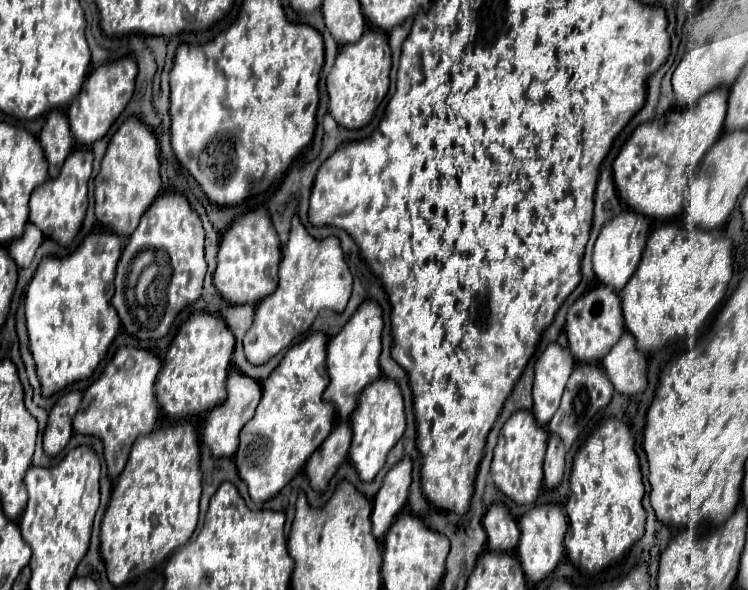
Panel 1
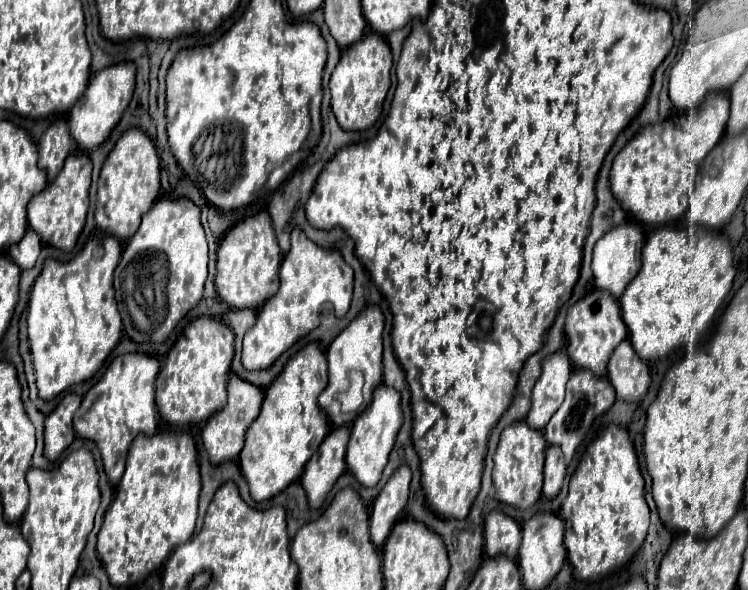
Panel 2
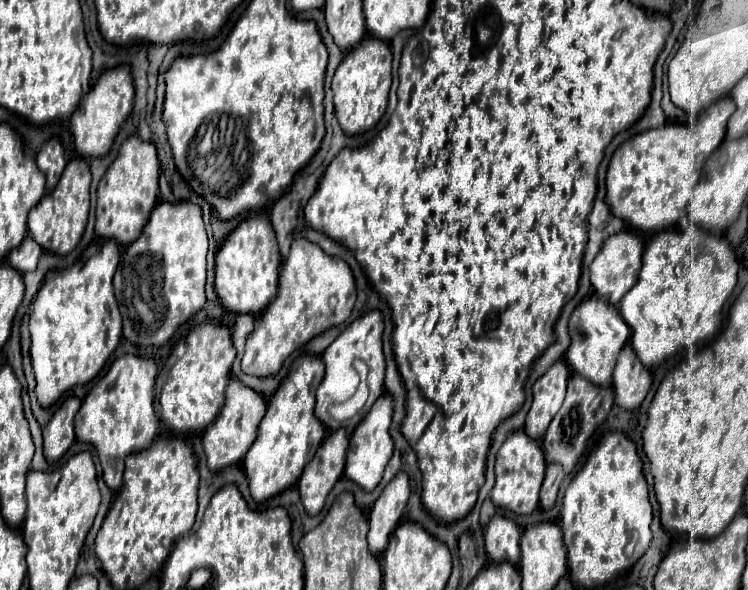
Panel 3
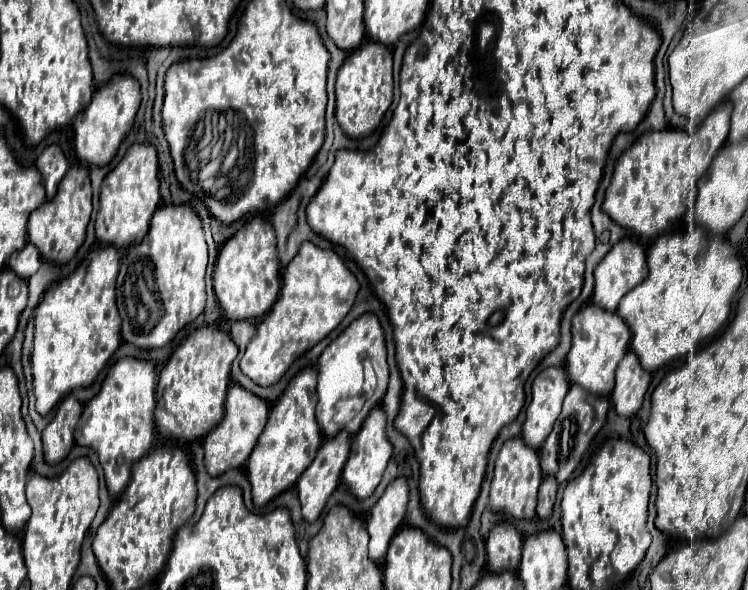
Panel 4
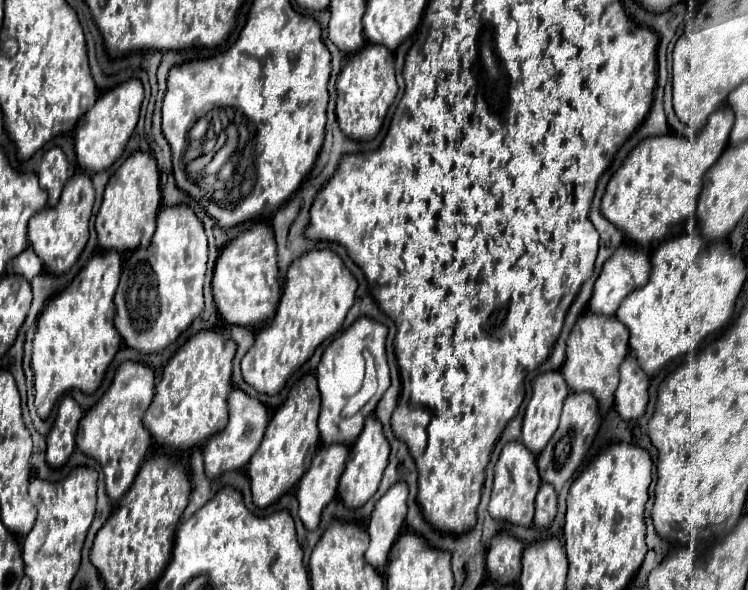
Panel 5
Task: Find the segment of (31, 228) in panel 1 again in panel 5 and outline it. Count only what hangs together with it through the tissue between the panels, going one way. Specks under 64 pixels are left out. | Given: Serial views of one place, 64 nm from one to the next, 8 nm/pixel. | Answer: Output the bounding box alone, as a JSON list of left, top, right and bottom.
[12,248,44,282]

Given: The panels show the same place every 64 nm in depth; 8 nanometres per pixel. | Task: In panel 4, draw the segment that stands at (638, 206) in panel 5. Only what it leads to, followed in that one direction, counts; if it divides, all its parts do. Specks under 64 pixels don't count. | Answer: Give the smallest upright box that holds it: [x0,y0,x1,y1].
[602,102,732,238]

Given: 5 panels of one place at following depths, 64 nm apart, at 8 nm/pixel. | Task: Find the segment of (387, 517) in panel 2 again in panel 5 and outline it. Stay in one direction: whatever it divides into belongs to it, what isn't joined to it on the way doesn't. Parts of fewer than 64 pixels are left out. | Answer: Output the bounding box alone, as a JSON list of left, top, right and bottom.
[366,482,408,570]

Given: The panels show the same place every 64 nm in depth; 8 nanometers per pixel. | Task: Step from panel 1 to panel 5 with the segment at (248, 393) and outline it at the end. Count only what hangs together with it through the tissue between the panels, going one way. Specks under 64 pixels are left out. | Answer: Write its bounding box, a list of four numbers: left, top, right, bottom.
[204,388,270,480]

